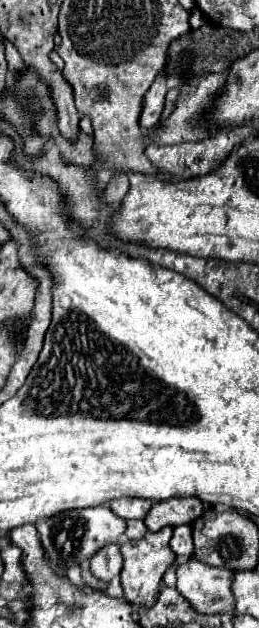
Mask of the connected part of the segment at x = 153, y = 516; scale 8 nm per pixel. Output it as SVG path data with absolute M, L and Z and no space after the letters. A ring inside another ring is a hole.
M169 498L163 502L155 502L145 516L145 524L149 530L157 532L163 526L179 526L191 524L201 516L201 500L197 498Z

